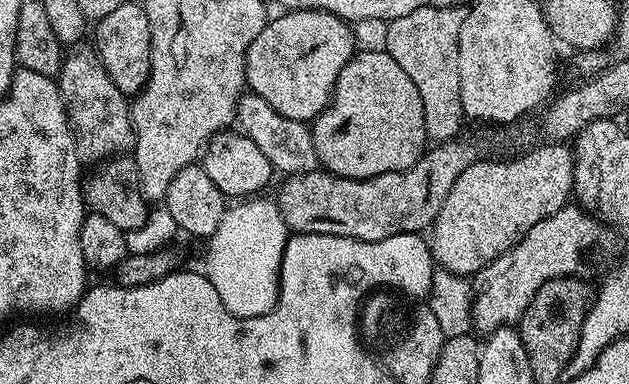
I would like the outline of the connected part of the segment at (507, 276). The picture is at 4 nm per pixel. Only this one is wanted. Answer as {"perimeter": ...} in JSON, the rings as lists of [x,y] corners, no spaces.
{"perimeter":[[[567,204],[552,216],[540,220],[536,228],[528,228],[526,235],[511,250],[473,275],[473,329],[479,335],[488,336],[501,326],[521,322],[528,304],[532,304],[532,296],[536,296],[547,280],[581,275],[582,266],[598,262],[605,256],[606,250],[602,245],[609,240],[609,232],[595,215],[577,204]]]}

